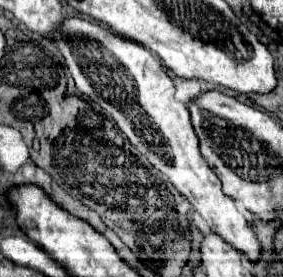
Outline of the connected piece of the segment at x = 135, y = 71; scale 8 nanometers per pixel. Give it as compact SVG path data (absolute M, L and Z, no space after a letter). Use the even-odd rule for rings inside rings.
M67 18L55 30L53 40L59 44L81 94L99 104L119 126L121 134L139 150L139 154L163 172L177 192L185 196L179 210L185 214L199 212L215 234L245 252L249 260L257 260L261 244L249 228L247 216L241 214L233 200L223 194L219 178L203 160L199 140L191 124L191 114L187 112L187 106L175 98L175 84L159 58L137 42L113 34L93 20Z

